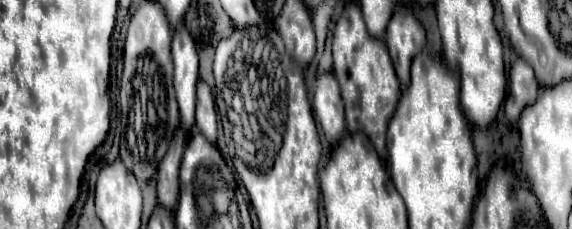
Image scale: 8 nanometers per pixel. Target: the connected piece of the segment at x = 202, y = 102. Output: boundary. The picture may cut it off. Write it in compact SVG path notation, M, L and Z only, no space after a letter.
M198 81L198 95L196 95L196 127L206 137L206 141L216 141L216 107L210 93L210 87L204 81Z

